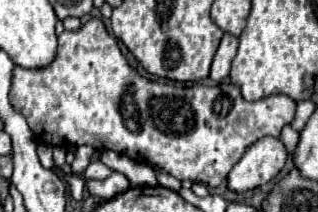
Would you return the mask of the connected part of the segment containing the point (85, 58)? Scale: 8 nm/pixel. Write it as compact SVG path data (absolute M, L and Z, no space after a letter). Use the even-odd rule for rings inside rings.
M95 18L83 24L79 32L65 30L59 36L57 58L51 66L39 70L25 70L17 66L17 110L27 118L29 128L39 142L65 148L89 144L99 152L115 150L137 162L157 164L163 172L175 176L177 180L201 182L209 188L217 188L227 178L229 170L241 160L245 148L265 136L279 138L281 130L293 122L295 108L297 104L285 94L267 96L257 102L243 100L239 88L231 82L179 88L173 84L145 80L127 64L127 58L121 54L115 38L109 36L103 22Z

